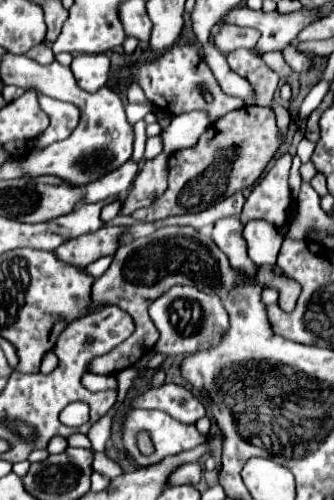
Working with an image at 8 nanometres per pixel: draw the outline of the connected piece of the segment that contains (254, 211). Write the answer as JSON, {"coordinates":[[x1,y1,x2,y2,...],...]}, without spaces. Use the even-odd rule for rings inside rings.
{"coordinates":[[282,153,272,169,258,181,258,185,248,195,244,209,240,213,242,225,254,219,264,219,276,229,282,229,290,221,290,209,294,207,294,197,288,185,292,155]]}

